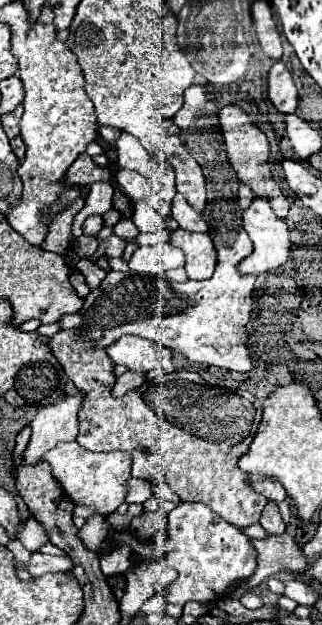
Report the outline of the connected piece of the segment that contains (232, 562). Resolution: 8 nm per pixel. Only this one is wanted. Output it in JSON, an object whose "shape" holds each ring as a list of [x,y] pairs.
{"shape":[[[185,502],[171,510],[169,538],[157,546],[137,540],[131,532],[121,532],[113,538],[117,542],[125,542],[137,554],[139,560],[159,556],[179,572],[169,592],[169,602],[173,604],[185,604],[191,600],[209,604],[221,600],[233,582],[247,580],[257,568],[257,550],[253,548],[251,540],[239,528],[215,514],[209,506],[197,502]]]}

